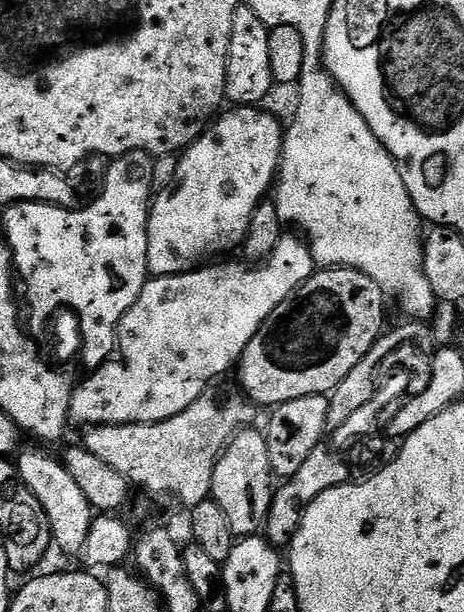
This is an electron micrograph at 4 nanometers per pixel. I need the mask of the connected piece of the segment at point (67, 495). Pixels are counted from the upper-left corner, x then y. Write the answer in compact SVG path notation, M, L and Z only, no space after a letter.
M24 450L17 455L16 465L22 477L22 483L30 489L32 496L36 496L36 500L40 500L40 508L44 508L48 516L48 524L54 537L53 545L57 549L59 546L66 554L81 555L88 540L90 526L96 517L88 496L84 496L80 484L72 480L72 472L68 472L66 465L59 459L57 462L56 459L49 458L38 450Z

